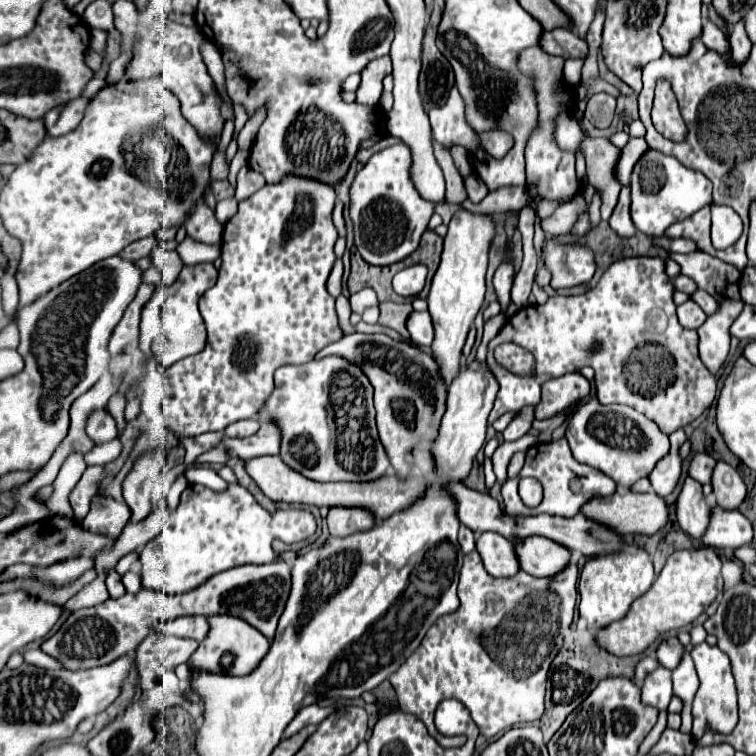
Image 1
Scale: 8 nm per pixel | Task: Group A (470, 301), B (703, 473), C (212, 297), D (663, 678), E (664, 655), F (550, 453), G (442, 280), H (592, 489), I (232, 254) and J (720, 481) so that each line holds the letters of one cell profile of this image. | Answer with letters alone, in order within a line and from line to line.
A G
B
C I
D
E
F H
J

